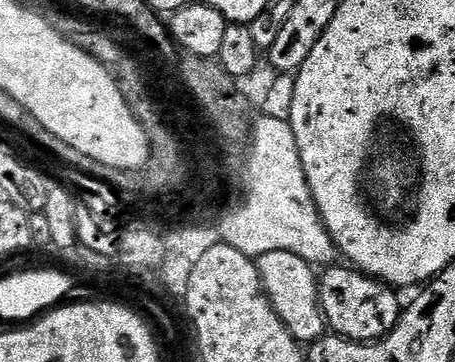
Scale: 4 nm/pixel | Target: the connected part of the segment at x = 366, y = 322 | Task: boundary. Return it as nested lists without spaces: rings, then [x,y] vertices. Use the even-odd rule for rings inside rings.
[[[328,267],[324,271],[327,273],[319,276],[319,305],[323,307],[323,318],[330,331],[342,336],[344,340],[360,344],[385,339],[395,329],[403,314],[404,305],[399,304],[400,293],[390,284],[384,284],[373,276],[366,276],[350,267],[339,267]]]

